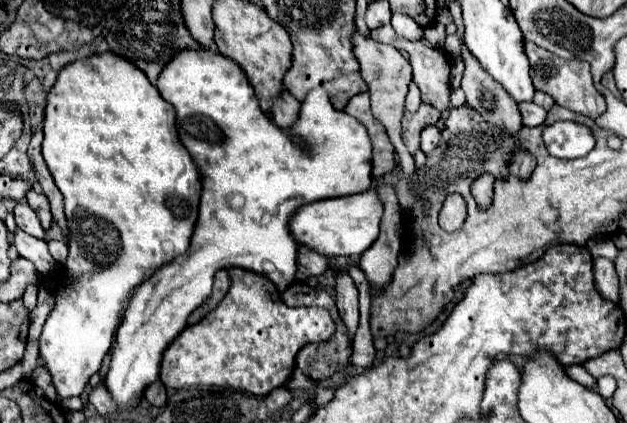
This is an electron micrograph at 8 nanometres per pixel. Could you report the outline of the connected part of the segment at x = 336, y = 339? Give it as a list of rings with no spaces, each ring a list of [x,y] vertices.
[[[319,292],[317,304],[321,304],[331,314],[335,322],[335,334],[327,342],[303,346],[303,350],[299,350],[297,354],[297,368],[303,370],[303,374],[313,380],[325,380],[349,364],[349,356],[353,348],[345,334],[345,326],[339,318],[335,302],[331,302],[329,294]]]

